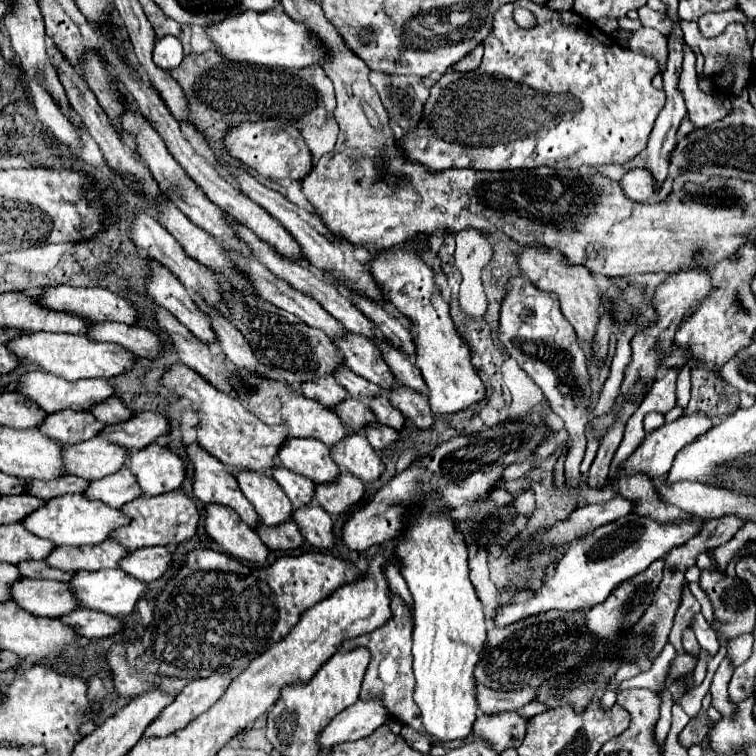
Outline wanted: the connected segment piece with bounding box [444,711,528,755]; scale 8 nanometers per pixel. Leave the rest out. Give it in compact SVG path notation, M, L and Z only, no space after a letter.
M478 711L478 717L472 725L472 733L466 739L446 741L444 747L454 749L454 747L462 747L466 743L482 739L488 745L492 745L490 747L492 751L502 755L502 751L506 749L520 747L526 725L528 725L528 719L522 719L516 711L502 711L502 713L492 713L492 715Z

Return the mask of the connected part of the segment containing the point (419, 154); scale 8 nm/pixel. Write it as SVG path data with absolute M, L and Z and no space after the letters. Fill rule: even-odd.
M528 1L508 3L508 5L500 7L500 11L496 11L496 15L494 15L492 35L488 35L488 39L484 39L484 59L482 59L480 69L476 73L446 73L446 75L442 75L442 79L430 89L430 97L424 105L424 115L422 115L418 129L414 133L408 133L406 139L400 141L400 147L404 149L404 153L408 153L408 157L412 161L420 161L420 163L428 165L428 169L432 169L432 171L448 169L448 167L504 171L504 169L534 169L534 167L542 167L542 165L548 165L554 169L578 169L582 165L602 167L608 163L626 163L628 159L638 155L648 145L648 137L652 133L654 119L658 117L658 113L662 111L662 107L666 103L666 93L652 87L652 79L658 73L660 73L660 65L656 59L628 51L626 47L622 47L614 39L610 39L606 33L602 33L598 27L594 27L592 21L584 19L582 15L576 15L572 11L552 11L552 9L548 9L548 5L540 7L538 3L528 3ZM518 7L534 13L534 17L536 17L534 27L524 29L514 21L512 13Z

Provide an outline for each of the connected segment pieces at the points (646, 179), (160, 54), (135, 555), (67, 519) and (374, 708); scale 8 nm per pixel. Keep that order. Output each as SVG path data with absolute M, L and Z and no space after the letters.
M630 169L620 183L624 193L636 201L650 201L656 195L656 181L648 169Z
M174 35L162 37L156 43L156 47L154 47L154 63L158 67L162 67L162 69L174 69L174 67L178 67L182 57L184 57L182 43Z
M142 547L136 551L130 551L126 557L120 559L118 567L132 575L134 579L142 583L156 581L164 575L168 563L172 561L172 553L166 547Z
M68 493L68 495L60 495L54 499L48 499L44 507L32 511L28 517L24 517L20 521L30 533L44 537L56 545L96 545L102 543L104 539L108 539L108 535L116 529L122 527L124 523L128 523L128 517L122 515L122 511L112 509L100 501L92 501L80 493Z
M358 701L352 707L338 713L324 731L318 733L316 741L320 747L330 749L336 743L356 741L370 735L388 719L388 711L380 701Z

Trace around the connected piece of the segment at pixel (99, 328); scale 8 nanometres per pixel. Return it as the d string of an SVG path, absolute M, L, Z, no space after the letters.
M90 323L88 339L116 343L138 357L154 359L160 351L160 339L140 325L124 325L124 323Z

